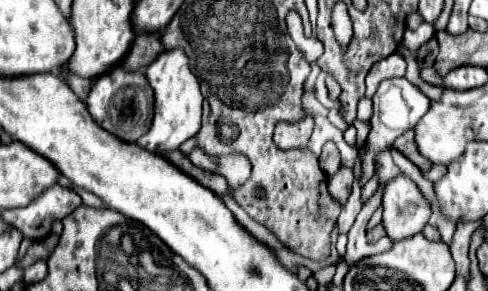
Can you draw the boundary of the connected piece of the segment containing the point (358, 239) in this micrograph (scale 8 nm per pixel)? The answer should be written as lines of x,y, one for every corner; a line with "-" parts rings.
379,184
378,192
364,204
354,226
348,232
348,246
346,246
346,254
342,256
342,260
348,264
348,268
352,268
352,264
358,264
360,260
364,260
364,256
374,256
374,254
385,252
393,246
392,240
386,235
374,244
366,242
366,224
368,224
372,212
381,206
383,190
384,186

